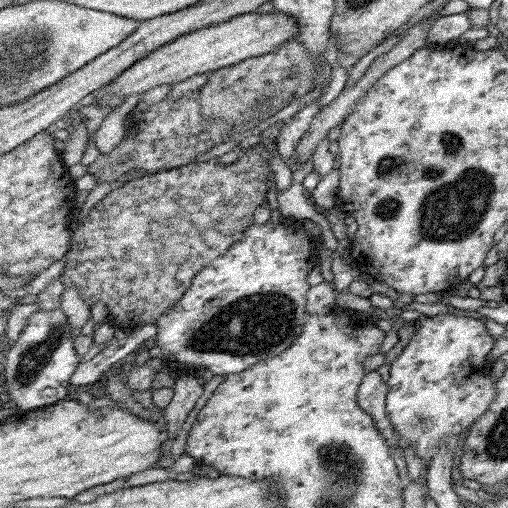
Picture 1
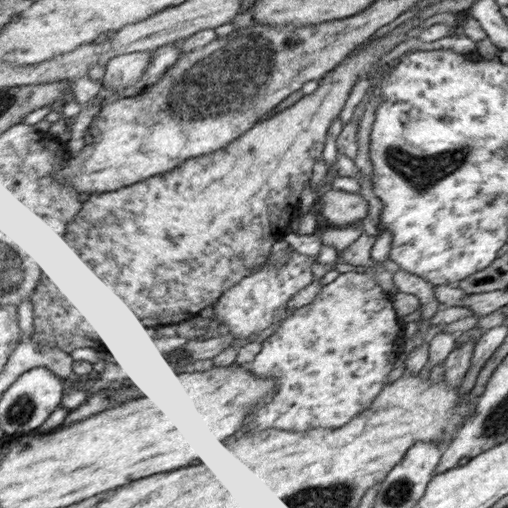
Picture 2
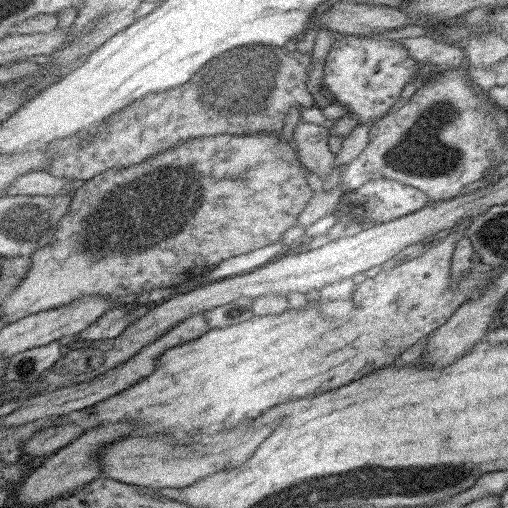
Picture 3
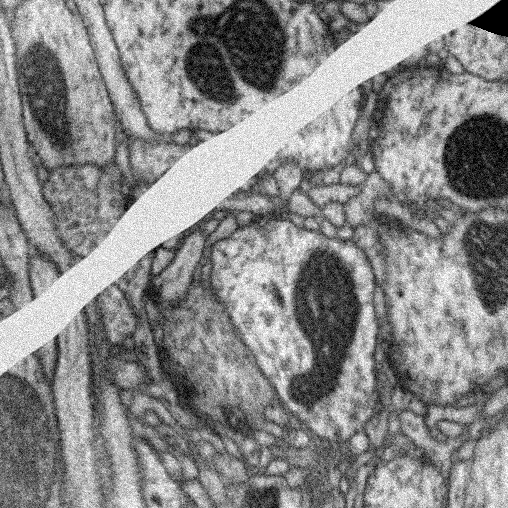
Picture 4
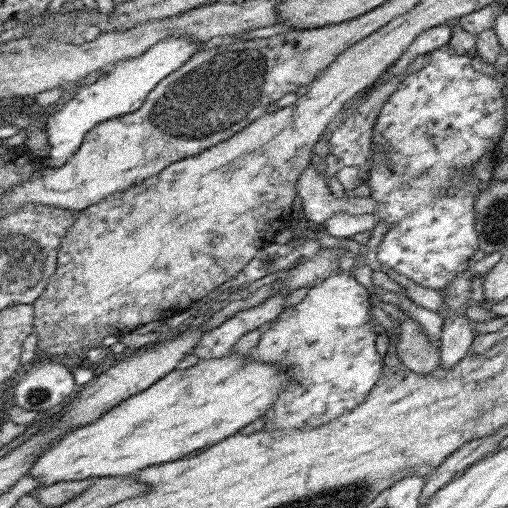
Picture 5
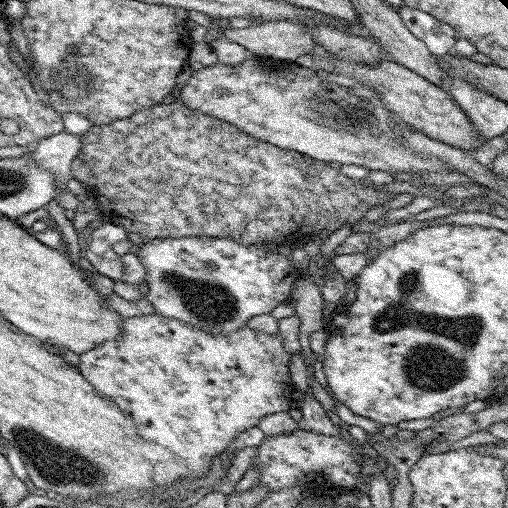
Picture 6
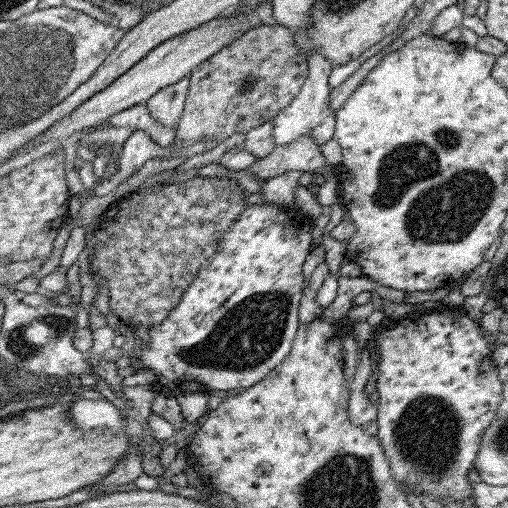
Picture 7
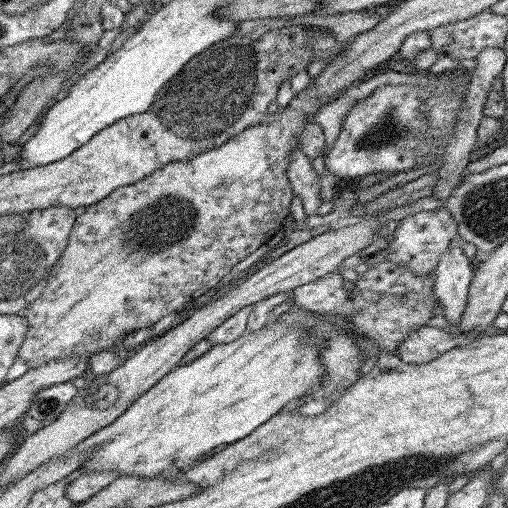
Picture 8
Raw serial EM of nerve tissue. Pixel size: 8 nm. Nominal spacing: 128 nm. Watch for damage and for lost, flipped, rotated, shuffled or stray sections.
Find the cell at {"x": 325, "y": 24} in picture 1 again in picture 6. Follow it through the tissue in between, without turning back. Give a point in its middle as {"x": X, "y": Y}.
{"x": 493, "y": 118}

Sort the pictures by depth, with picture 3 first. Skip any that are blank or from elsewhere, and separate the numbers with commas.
3, 8, 5, 2, 6, 1, 7, 4

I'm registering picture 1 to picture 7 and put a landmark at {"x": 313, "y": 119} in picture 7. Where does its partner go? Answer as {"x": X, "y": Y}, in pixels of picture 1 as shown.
{"x": 312, "y": 131}

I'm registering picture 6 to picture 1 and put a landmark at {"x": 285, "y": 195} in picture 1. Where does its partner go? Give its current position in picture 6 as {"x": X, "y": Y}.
{"x": 318, "y": 235}

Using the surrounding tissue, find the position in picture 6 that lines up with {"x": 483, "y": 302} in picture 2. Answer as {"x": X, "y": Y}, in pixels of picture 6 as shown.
{"x": 358, "y": 450}

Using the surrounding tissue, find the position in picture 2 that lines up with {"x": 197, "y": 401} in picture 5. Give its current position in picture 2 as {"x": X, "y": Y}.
{"x": 221, "y": 392}

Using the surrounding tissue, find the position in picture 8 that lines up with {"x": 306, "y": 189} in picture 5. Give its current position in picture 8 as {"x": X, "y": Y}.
{"x": 301, "y": 195}

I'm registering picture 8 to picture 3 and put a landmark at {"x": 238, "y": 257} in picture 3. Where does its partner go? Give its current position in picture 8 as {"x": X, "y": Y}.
{"x": 238, "y": 261}

